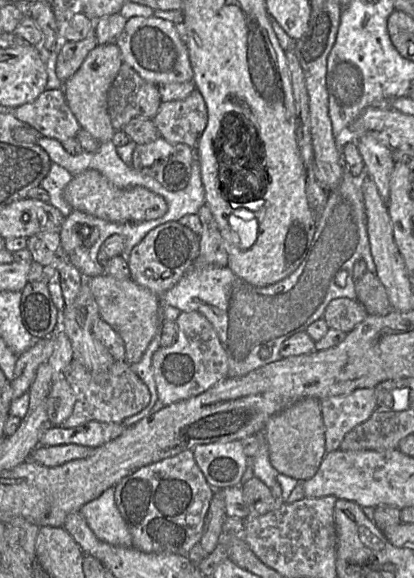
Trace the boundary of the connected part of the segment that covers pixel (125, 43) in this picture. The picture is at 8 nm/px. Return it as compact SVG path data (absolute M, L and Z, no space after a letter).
M135 16L127 20L116 40L123 63L134 69L142 79L158 87L193 80L188 48L180 38L174 23L157 18Z

